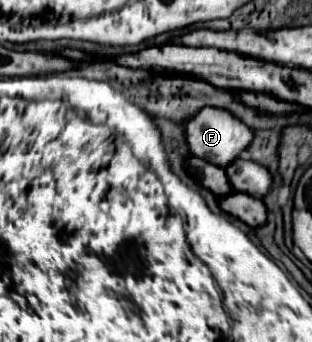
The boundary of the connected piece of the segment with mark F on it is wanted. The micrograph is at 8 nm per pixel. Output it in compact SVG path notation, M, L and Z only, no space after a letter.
M202 109L202 113L198 113L198 117L194 117L194 121L190 121L190 125L184 125L184 129L186 129L186 137L188 137L192 155L196 155L216 167L222 167L222 169L232 165L250 147L250 143L254 139L252 129L248 129L236 117L230 117L230 113L222 113L222 109Z

